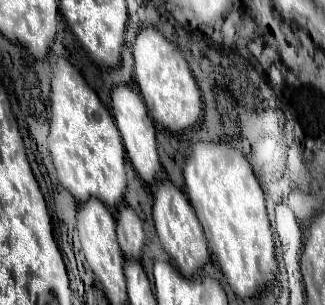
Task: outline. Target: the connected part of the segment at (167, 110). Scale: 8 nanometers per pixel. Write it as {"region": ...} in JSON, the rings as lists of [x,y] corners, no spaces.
{"region":[[[146,26],[140,30],[134,42],[134,72],[136,82],[140,86],[142,98],[148,106],[150,116],[172,132],[186,130],[194,126],[202,114],[202,98],[198,84],[192,76],[188,62],[184,60],[182,52],[164,38],[160,30],[154,26]]]}

